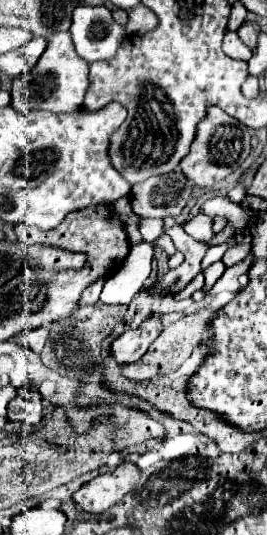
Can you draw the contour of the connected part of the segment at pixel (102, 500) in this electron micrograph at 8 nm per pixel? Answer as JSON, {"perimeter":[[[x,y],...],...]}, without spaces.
{"perimeter":[[[123,462],[113,472],[101,474],[91,482],[83,484],[73,494],[73,500],[85,512],[103,514],[113,504],[121,502],[135,488],[135,482],[139,478],[141,478],[141,470],[133,462]]]}

